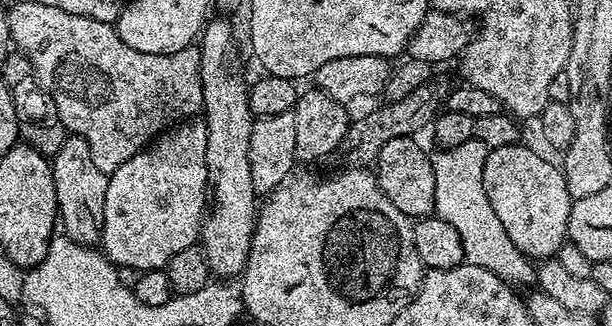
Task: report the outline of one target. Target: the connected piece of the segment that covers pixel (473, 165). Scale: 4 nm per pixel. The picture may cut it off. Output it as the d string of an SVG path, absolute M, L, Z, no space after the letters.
M470 141L463 145L446 147L432 156L435 173L435 197L433 210L447 225L452 225L463 237L463 253L465 262L479 265L479 269L487 269L495 273L504 283L516 288L537 287L537 268L534 260L521 252L507 237L507 229L495 217L495 209L491 209L491 201L487 201L487 189L483 189L483 165L487 161L490 147Z

